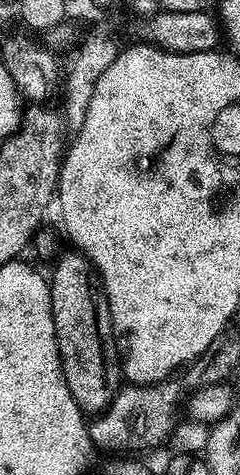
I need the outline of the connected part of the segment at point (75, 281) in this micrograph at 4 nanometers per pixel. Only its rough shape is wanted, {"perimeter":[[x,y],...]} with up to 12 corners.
{"perimeter":[[63,250],[48,275],[64,381],[105,409],[123,382],[106,286]]}

